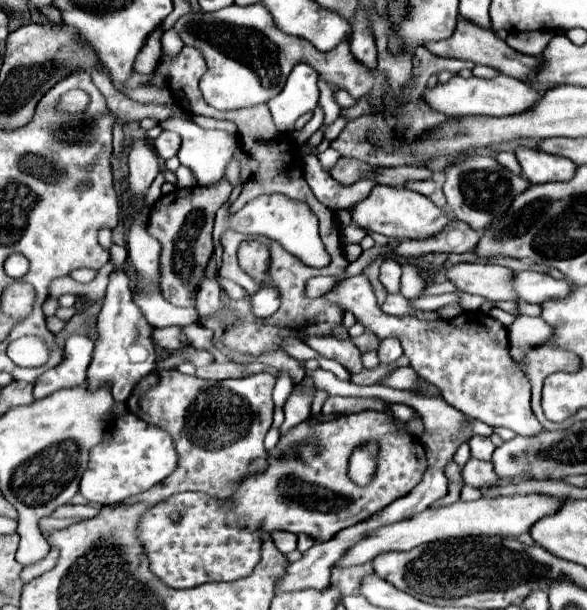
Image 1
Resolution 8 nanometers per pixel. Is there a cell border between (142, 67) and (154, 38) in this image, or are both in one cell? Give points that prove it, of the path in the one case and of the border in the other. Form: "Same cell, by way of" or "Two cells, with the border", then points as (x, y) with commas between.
Same cell, by way of (152, 53)

